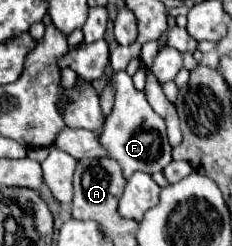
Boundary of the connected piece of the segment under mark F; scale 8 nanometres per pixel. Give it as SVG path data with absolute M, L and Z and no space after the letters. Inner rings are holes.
M118 72L112 76L112 82L116 84L116 102L110 112L110 116L104 122L100 142L102 148L110 158L114 158L124 172L124 178L130 178L132 172L140 170L146 174L162 172L172 162L172 148L166 138L166 124L164 120L152 110L152 106L146 102L144 92L138 92L132 84L132 78L126 72Z

